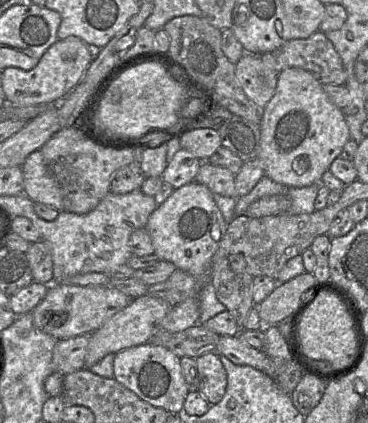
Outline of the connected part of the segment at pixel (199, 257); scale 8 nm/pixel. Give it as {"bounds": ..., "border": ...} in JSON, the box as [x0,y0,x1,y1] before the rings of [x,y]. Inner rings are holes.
{"bounds":[145,180,226,276],"border":[[[195,180],[174,189],[149,216],[145,229],[159,260],[172,262],[177,269],[195,276],[208,273],[211,258],[226,233],[226,227],[222,213],[214,201],[214,194]]]}

